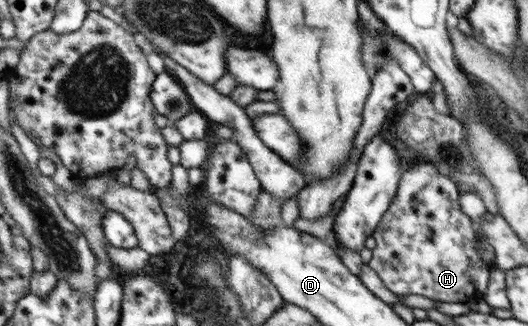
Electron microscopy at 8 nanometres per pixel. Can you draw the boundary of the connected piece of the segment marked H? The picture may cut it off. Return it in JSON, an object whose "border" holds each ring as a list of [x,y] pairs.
{"border":[[[430,162],[416,164],[402,175],[400,186],[389,211],[374,230],[376,247],[368,265],[396,296],[410,294],[424,296],[441,303],[470,303],[480,300],[489,285],[490,263],[481,259],[478,252],[478,237],[474,233],[472,221],[462,213],[458,203],[456,183],[442,175]]]}

